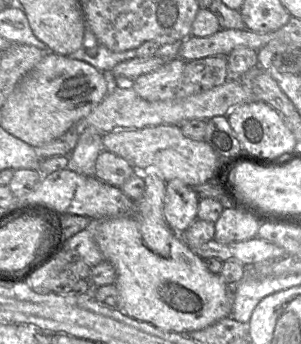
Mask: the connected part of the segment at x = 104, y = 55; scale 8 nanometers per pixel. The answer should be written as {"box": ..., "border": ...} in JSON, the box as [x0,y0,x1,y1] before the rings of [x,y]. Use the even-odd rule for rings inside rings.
{"box":[70,27,137,72],"border":[[[86,27],[82,47],[72,53],[70,57],[84,61],[101,72],[111,72],[118,63],[137,58],[137,52],[136,49],[113,52],[99,44],[94,33]]]}

